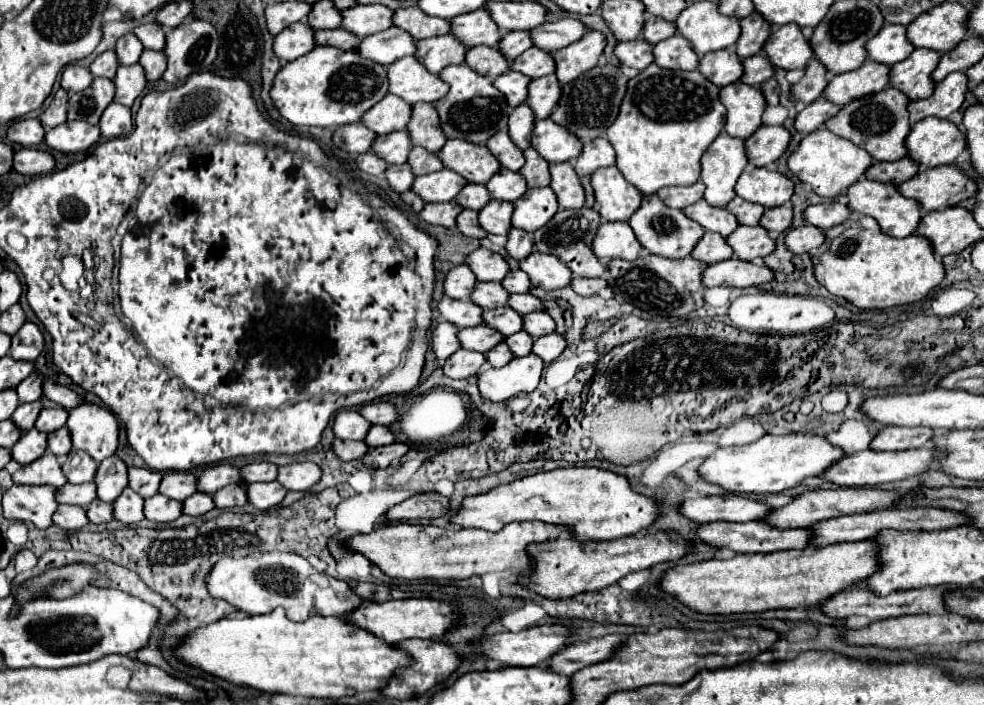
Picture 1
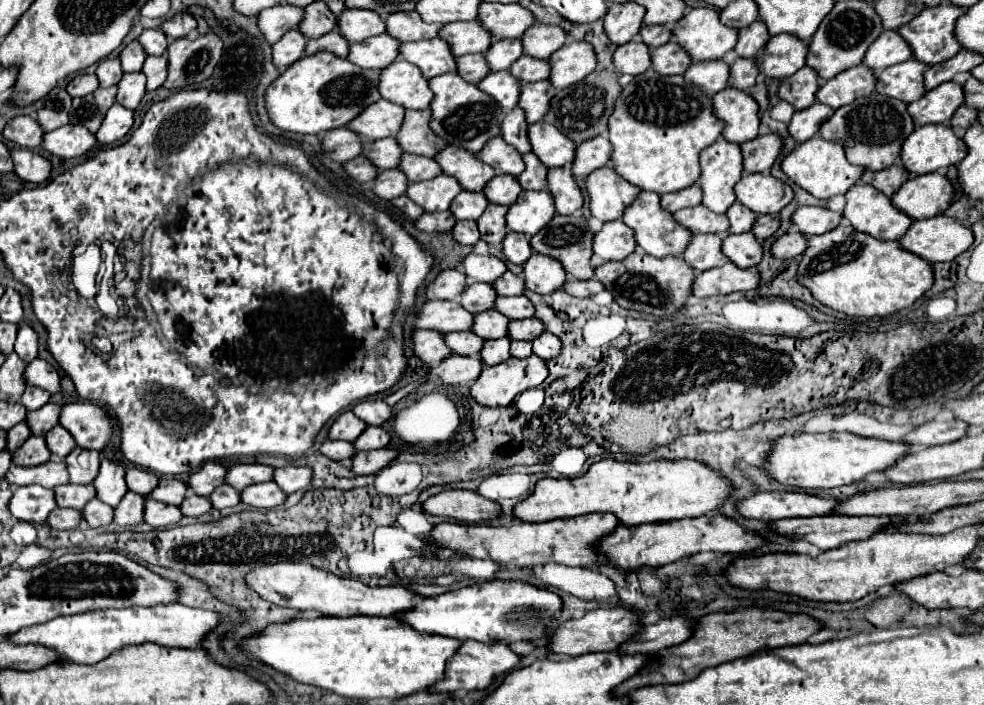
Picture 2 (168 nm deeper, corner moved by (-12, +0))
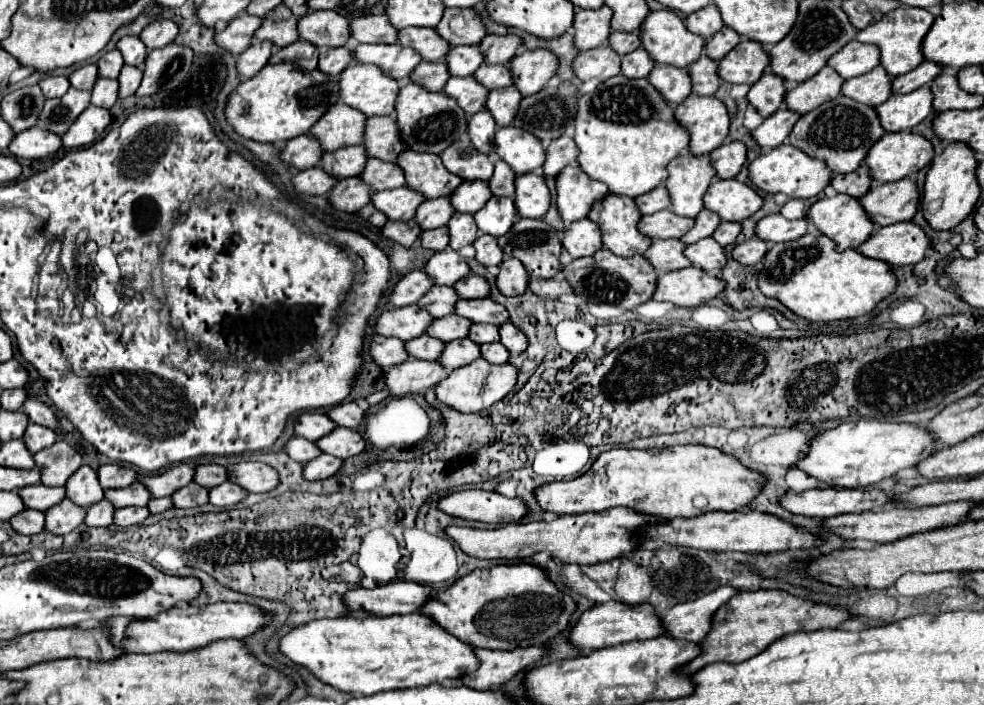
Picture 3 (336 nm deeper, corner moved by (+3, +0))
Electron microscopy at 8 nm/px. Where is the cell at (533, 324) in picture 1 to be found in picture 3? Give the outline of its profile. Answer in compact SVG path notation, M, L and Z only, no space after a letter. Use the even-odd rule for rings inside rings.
M471 324L469 328L469 336L473 342L477 344L485 344L485 342L499 342L499 334L497 334L497 326L493 324Z

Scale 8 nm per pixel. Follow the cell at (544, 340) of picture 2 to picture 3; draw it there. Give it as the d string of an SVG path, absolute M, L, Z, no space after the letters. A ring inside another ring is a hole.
M505 322L499 326L501 344L509 350L509 354L521 354L527 348L527 338L521 334L511 322Z

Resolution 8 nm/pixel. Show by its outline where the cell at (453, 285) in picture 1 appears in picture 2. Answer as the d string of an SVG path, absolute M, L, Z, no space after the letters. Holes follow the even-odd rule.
M444 270L426 288L426 298L428 300L456 300L460 296L460 290L464 290L464 286L468 286L464 272Z

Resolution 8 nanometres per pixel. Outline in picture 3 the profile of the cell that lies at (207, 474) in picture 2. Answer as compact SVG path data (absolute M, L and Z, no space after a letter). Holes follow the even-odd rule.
M185 462L167 468L165 472L159 474L147 474L147 476L137 474L137 482L141 482L153 494L153 498L171 496L177 488L187 486L191 480L193 480L193 466Z

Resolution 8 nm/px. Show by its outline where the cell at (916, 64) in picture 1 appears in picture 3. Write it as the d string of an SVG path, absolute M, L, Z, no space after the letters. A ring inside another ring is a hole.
M877 66L875 70L845 80L841 94L875 108L891 96L891 80L893 78L889 78L889 74L885 74L885 70Z

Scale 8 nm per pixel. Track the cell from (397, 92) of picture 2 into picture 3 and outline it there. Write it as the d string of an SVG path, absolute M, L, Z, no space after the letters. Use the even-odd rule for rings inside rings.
M349 64L339 76L341 102L371 116L393 116L399 84L373 64Z

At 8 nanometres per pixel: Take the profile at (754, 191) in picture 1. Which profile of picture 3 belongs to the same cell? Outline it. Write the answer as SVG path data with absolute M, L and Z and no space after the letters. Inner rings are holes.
M713 180L705 192L703 208L715 212L721 220L741 222L761 208L761 196L747 184L733 180Z

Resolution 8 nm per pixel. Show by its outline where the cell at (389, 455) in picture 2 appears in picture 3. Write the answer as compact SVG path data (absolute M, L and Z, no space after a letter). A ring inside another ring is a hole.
M321 454L303 466L303 478L305 480L325 480L333 476L341 468L341 464L343 460L333 458L329 454Z

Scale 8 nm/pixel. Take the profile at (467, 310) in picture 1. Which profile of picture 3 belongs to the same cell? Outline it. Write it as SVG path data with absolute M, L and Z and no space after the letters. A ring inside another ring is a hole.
M403 306L403 308L391 308L391 310L383 310L379 314L379 318L375 320L375 334L385 336L385 338L401 338L401 340L409 340L409 338L417 338L421 334L425 334L429 322L433 322L433 318L429 314L425 314L425 310L413 306Z

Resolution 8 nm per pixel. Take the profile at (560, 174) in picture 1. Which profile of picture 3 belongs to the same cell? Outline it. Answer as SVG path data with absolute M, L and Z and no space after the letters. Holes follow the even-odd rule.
M529 172L515 178L515 206L521 218L541 218L549 204L551 194L543 176Z

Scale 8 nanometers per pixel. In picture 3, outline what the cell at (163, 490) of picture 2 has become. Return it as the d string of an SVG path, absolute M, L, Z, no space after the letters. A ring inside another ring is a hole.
M133 482L133 484L125 486L125 488L105 490L105 500L113 502L115 508L123 508L123 506L147 506L149 498L151 498L151 494L139 482Z

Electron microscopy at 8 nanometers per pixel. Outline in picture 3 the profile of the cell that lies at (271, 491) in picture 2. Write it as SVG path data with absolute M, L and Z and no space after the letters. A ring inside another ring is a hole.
M223 482L221 486L209 488L209 504L219 508L231 508L237 502L241 502L247 496L247 492L231 482Z

